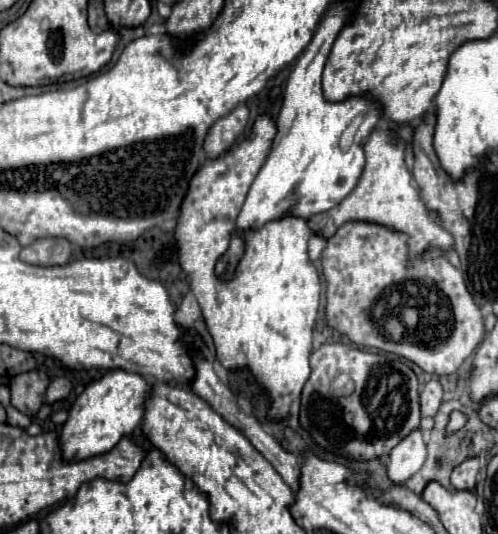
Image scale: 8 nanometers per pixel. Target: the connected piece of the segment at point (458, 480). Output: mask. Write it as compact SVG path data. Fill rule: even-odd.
M469 458L467 462L459 464L451 474L451 486L455 490L475 490L477 474L481 470L479 458Z

